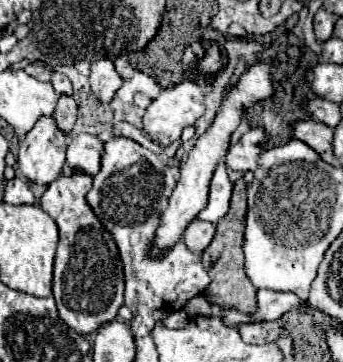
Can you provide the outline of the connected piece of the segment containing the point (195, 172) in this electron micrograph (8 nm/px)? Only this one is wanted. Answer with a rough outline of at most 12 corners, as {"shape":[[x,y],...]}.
{"shape":[[273,60],[255,62],[225,90],[197,138],[153,254],[181,238],[207,206],[209,182],[241,112],[273,96]]}

